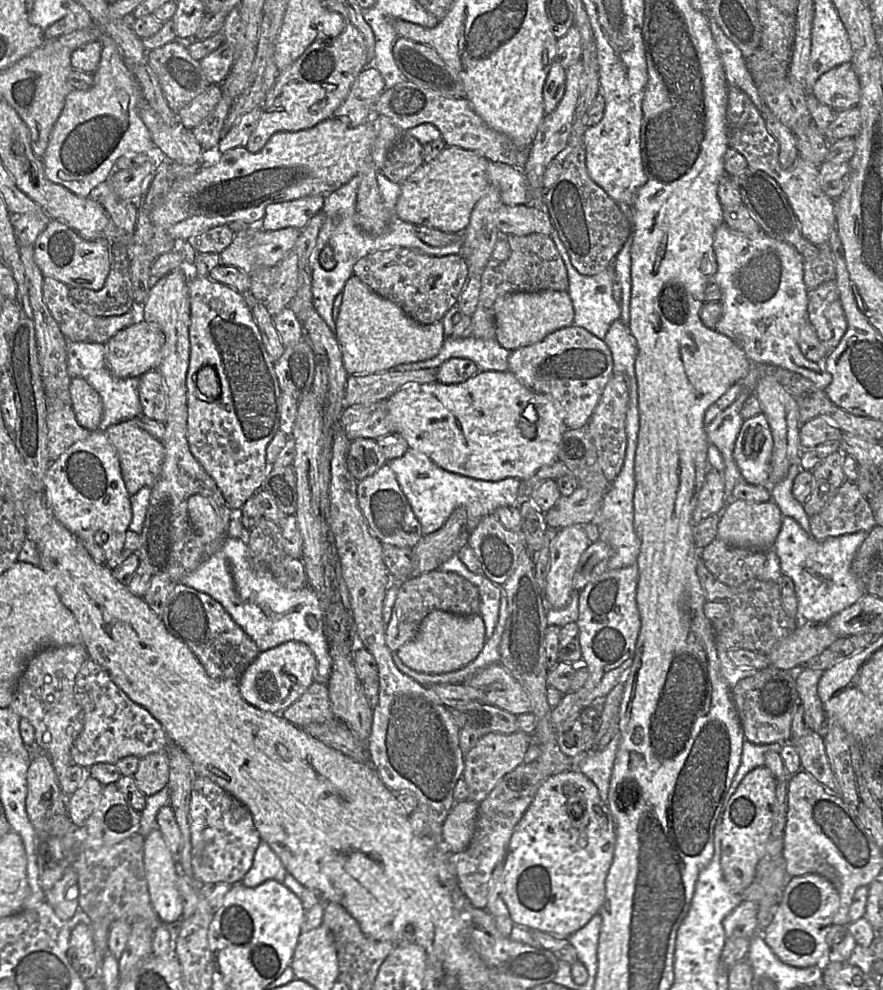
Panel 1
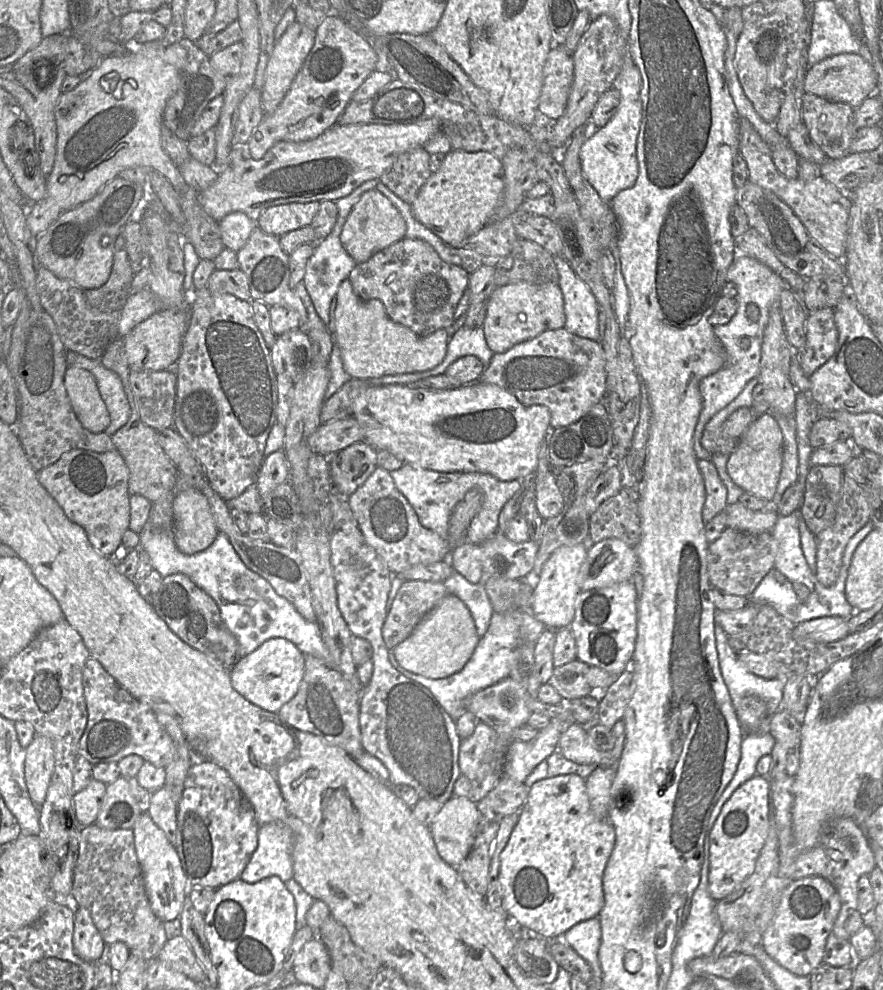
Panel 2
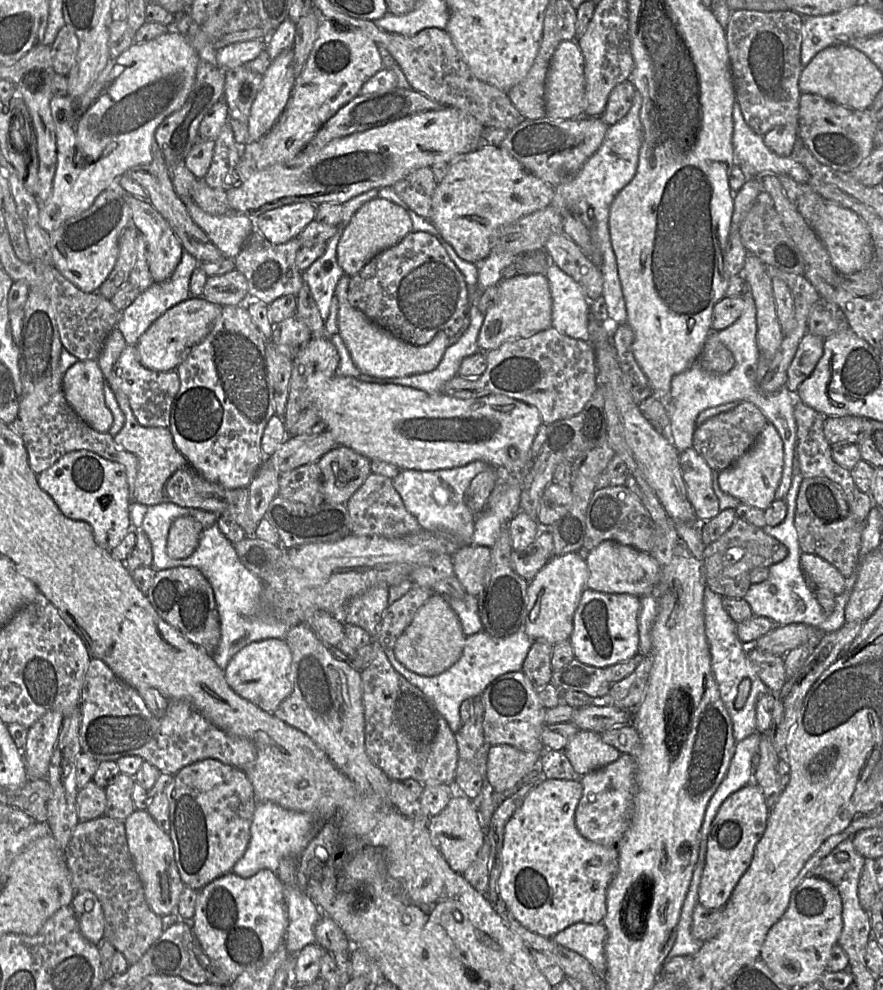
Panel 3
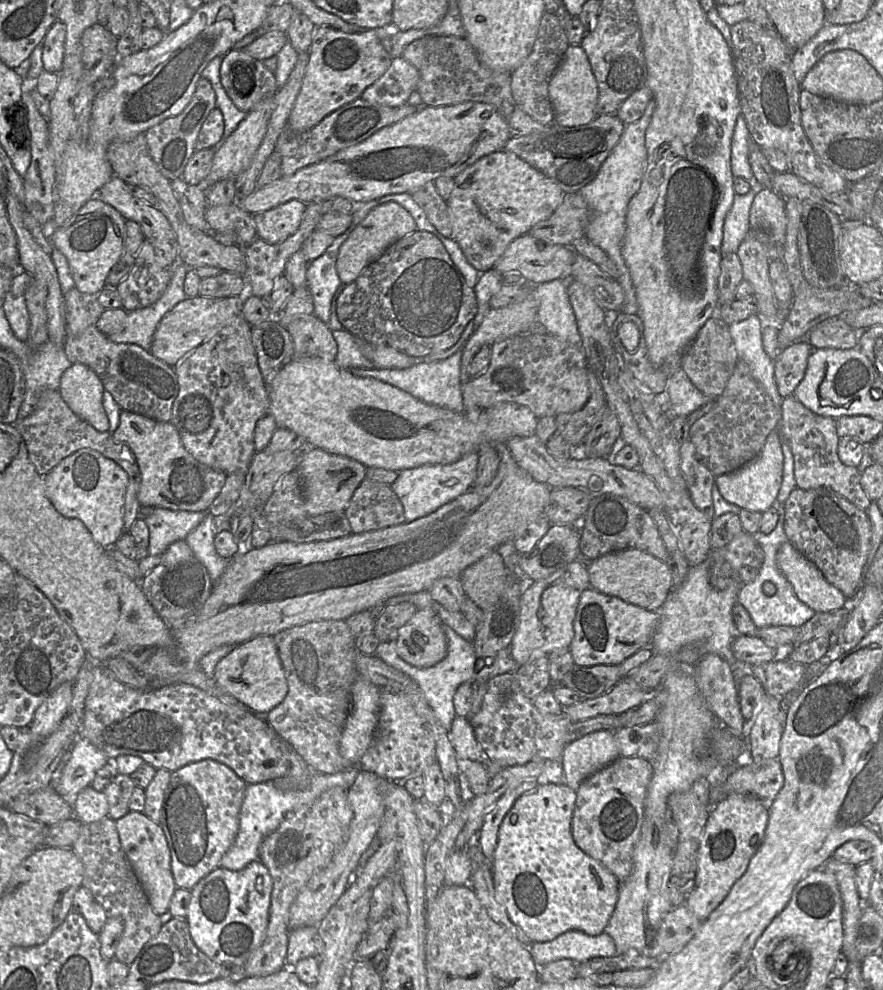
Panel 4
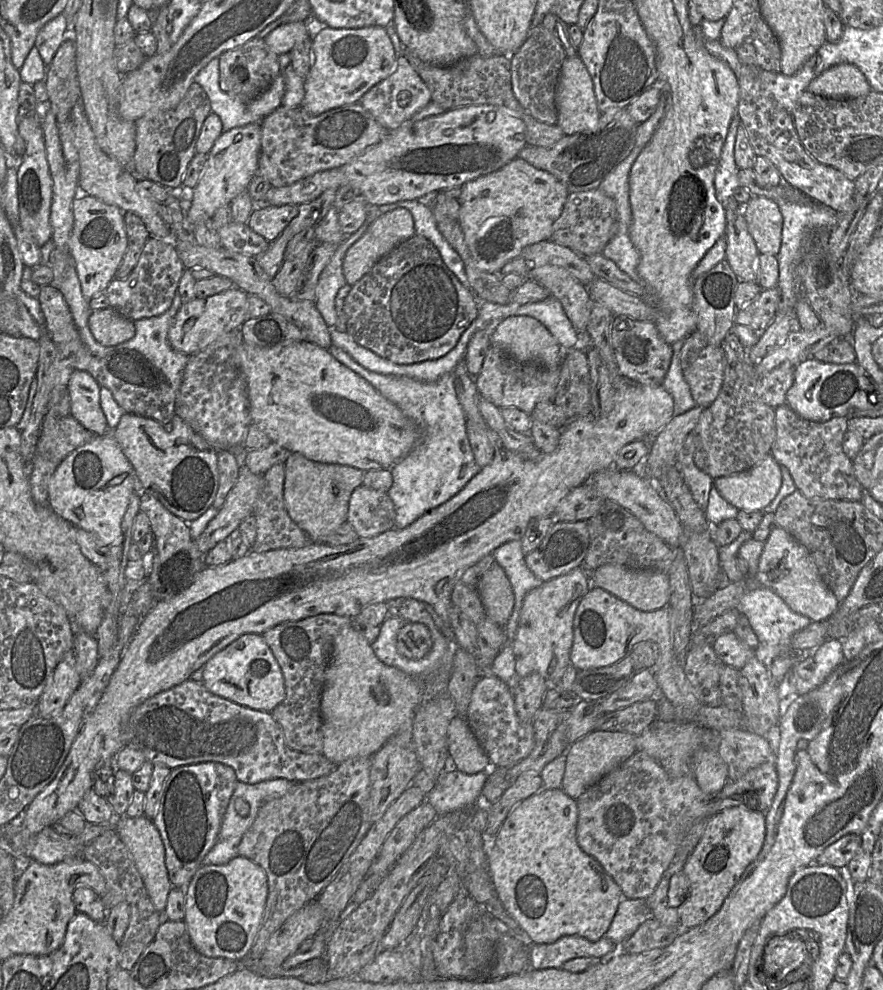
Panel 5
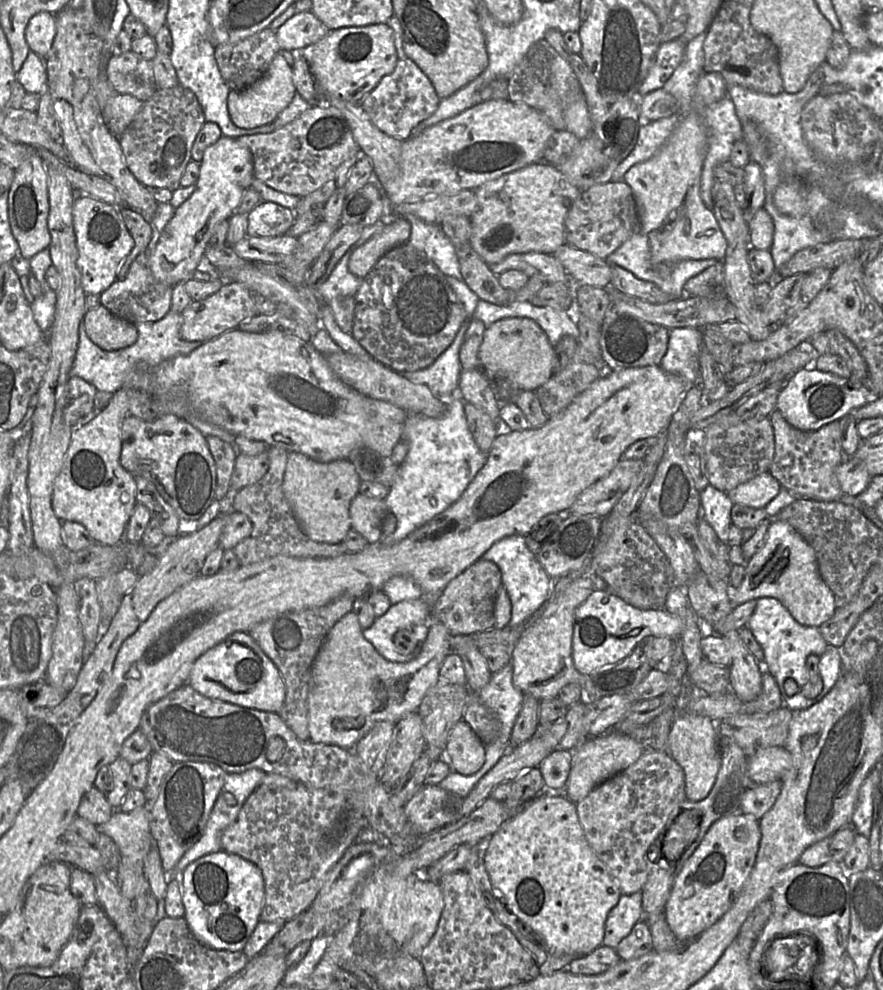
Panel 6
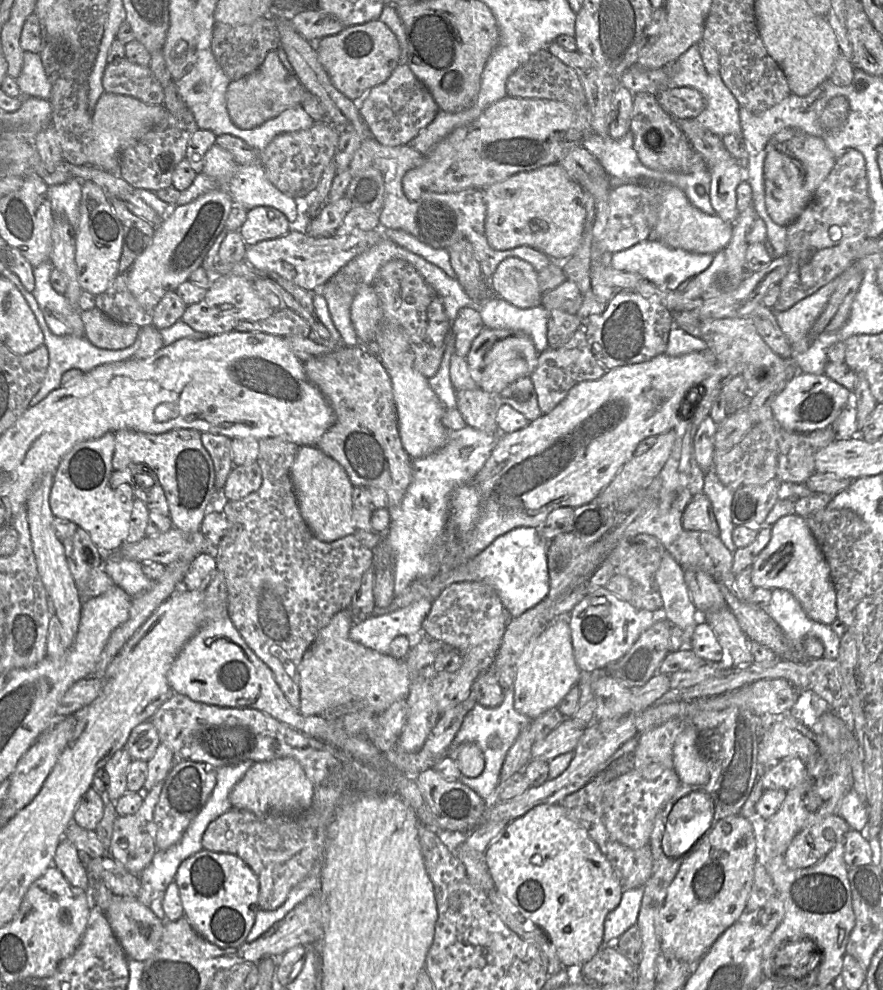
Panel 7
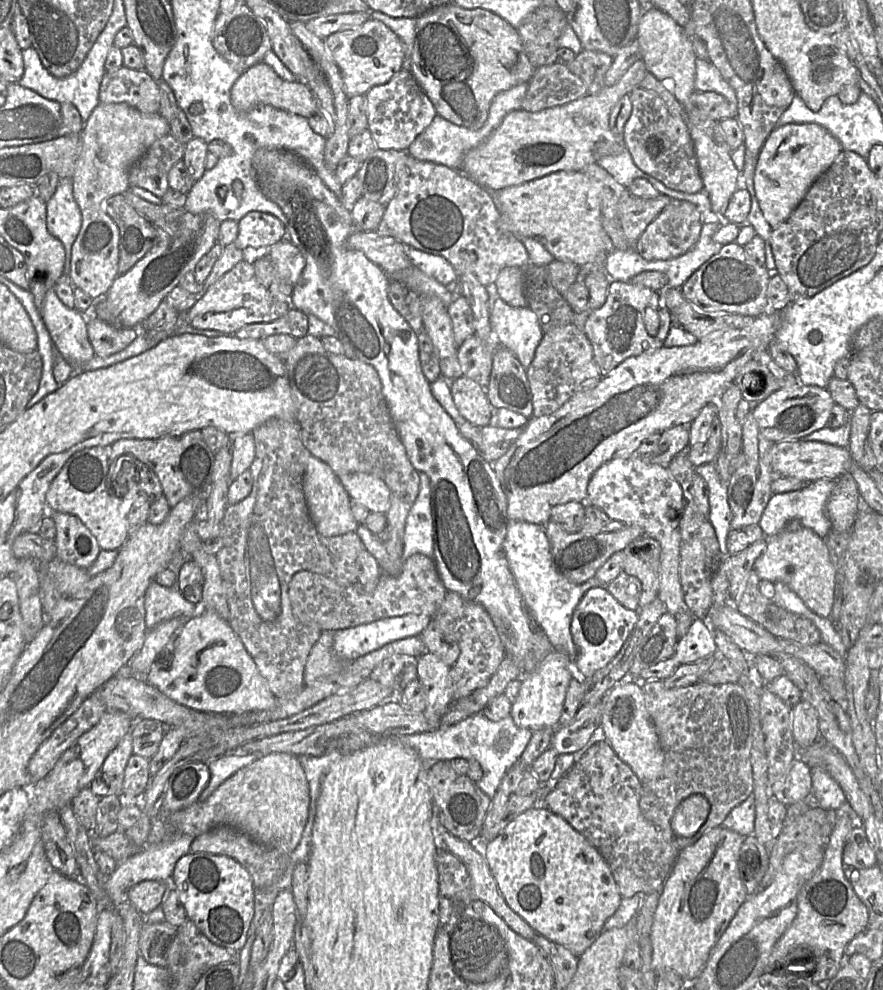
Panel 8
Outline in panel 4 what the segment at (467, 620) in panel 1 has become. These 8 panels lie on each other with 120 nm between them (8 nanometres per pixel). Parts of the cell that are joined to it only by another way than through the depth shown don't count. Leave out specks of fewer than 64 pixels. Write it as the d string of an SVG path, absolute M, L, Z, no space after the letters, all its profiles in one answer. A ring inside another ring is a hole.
M420 609L398 630L396 652L407 663L428 668L447 655L447 638L433 609Z

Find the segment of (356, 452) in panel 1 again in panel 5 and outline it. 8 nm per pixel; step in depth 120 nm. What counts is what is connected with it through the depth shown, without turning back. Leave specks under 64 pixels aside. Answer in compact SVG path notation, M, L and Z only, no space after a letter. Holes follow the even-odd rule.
M290 453L285 461L284 502L290 518L312 539L324 543L326 538L347 521L352 492L363 484L364 471L352 466L312 461L299 453Z

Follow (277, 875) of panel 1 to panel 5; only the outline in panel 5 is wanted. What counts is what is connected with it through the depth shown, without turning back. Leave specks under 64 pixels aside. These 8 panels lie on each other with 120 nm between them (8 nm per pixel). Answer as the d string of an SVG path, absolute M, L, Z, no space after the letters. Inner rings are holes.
M283 778L261 781L254 784L242 782L242 787L232 795L223 816L218 839L203 859L203 865L223 865L238 856L238 845L245 832L254 823L260 807L267 801L288 793L297 783Z

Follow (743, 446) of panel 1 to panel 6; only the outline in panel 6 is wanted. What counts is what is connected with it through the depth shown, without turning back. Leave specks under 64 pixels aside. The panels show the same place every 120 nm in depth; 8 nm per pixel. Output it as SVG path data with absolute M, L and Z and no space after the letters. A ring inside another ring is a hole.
M770 471L740 484L727 494L734 504L763 508L779 493L781 485Z

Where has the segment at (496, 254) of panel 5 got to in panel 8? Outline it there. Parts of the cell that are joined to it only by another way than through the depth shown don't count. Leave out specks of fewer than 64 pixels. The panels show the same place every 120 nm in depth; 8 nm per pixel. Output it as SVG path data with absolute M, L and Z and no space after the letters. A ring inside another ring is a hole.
M557 171L543 177L496 191L501 229L516 237L540 242L554 259L583 266L597 255L614 248L601 219L598 185L583 171Z

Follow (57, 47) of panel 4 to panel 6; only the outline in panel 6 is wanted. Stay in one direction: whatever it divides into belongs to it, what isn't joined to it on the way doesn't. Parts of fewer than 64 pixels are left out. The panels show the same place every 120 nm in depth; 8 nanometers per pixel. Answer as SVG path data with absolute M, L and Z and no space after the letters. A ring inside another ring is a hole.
M46 11L35 14L25 29L25 39L29 49L44 59L51 49L55 34L55 14Z

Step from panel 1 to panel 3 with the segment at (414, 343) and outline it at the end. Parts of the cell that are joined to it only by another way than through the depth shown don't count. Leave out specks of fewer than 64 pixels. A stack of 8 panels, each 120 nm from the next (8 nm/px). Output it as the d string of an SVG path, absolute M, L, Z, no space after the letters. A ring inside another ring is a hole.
M344 274L337 283L335 293L338 299L338 328L351 358L361 373L376 378L397 378L427 373L441 362L448 348L449 337L442 331L424 346L406 343L387 330L370 321L364 313L354 308L348 301L349 276Z

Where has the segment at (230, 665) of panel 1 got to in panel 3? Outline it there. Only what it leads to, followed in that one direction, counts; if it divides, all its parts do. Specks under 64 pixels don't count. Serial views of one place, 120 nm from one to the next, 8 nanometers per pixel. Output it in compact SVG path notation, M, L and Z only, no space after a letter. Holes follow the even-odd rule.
M173 567L156 571L145 595L157 614L188 641L213 655L220 641L220 625L213 589L194 567Z

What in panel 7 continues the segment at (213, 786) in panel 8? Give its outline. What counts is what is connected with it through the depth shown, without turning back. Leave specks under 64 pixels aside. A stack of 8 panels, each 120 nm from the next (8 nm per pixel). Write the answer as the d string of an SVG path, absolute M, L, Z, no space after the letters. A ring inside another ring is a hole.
M244 761L237 765L231 765L231 766L221 766L216 768L216 784L213 788L212 793L210 794L208 800L206 801L205 805L202 807L200 812L195 816L195 819L193 820L196 823L201 823L201 827L204 823L206 823L206 820L208 820L208 817L210 816L211 812L214 810L215 805L217 804L217 801L220 801L221 798L224 795L227 795L228 801L230 803L229 809L232 809L232 805L229 799L230 793L233 789L233 787L243 778L247 770L252 766L254 761Z

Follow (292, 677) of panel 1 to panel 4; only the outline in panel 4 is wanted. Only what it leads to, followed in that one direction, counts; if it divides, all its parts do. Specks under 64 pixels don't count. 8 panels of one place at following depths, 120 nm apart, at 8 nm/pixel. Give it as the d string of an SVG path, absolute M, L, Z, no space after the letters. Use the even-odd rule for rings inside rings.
M259 636L240 643L216 665L213 679L217 685L258 715L266 715L288 693L285 672L273 636Z

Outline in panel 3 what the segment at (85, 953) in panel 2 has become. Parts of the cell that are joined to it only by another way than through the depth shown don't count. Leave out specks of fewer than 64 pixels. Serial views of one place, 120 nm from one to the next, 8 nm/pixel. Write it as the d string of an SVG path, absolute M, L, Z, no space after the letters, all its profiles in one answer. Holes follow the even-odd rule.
M89 890L76 891L72 907L81 934L92 944L100 946L104 940L104 912L96 895Z

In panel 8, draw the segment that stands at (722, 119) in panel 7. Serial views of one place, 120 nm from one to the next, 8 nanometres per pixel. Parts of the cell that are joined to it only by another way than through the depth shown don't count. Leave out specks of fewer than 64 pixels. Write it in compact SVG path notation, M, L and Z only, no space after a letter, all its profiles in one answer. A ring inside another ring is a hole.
M696 59L696 74L694 87L700 92L716 92L727 99L731 107L738 112L738 100L734 89L723 78L719 70L710 60Z

